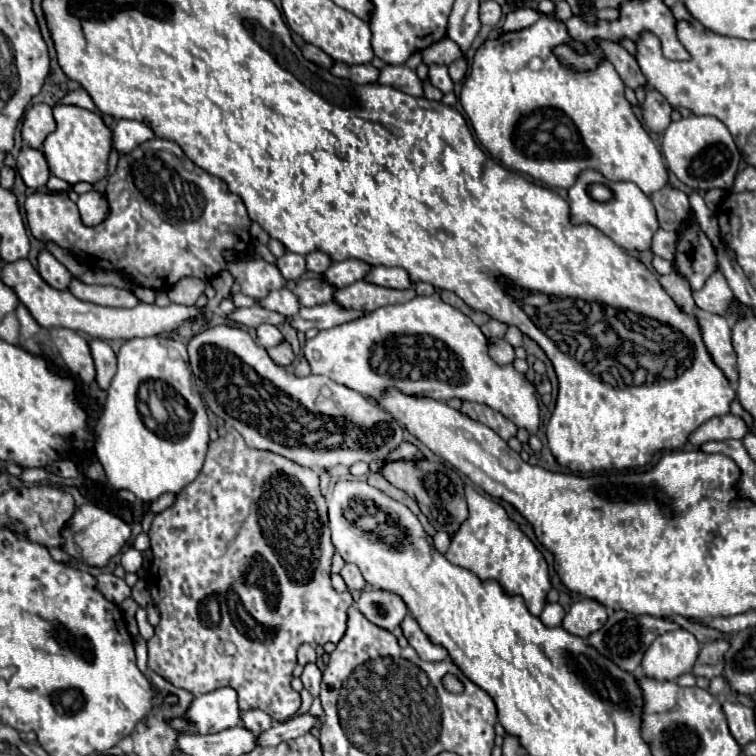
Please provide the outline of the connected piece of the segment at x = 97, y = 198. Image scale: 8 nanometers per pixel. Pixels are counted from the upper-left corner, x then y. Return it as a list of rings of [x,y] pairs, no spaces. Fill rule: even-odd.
[[[86,192],[78,198],[80,218],[86,226],[96,226],[108,216],[108,202],[100,192]]]

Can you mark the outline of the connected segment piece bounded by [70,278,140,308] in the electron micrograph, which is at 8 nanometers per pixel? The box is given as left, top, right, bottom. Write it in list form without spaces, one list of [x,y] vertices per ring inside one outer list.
[[[76,278],[70,284],[70,292],[84,300],[84,302],[92,302],[98,306],[112,306],[112,308],[132,308],[138,306],[140,300],[130,292],[130,290],[122,290],[116,286],[88,286],[78,282]]]

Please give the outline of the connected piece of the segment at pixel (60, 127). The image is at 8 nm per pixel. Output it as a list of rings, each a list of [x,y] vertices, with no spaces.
[[[54,106],[56,130],[44,140],[44,156],[50,166],[50,174],[68,182],[70,186],[78,182],[90,182],[106,176],[106,162],[112,148],[112,130],[102,122],[100,114],[88,112],[78,106]]]

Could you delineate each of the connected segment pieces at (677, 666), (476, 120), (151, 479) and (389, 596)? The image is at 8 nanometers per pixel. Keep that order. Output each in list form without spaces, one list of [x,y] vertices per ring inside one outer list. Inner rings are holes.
[[[684,628],[660,634],[642,658],[642,668],[648,678],[676,680],[692,670],[700,652],[696,636]]]
[[[543,16],[530,28],[506,32],[506,38],[484,40],[480,44],[460,92],[460,104],[480,144],[504,166],[528,174],[550,188],[570,188],[584,168],[600,170],[608,180],[634,182],[644,194],[670,186],[664,158],[656,142],[634,116],[630,102],[624,98],[626,86],[614,66],[604,60],[594,72],[572,72],[552,54],[552,48],[564,42],[572,42],[566,26]]]
[[[166,336],[132,338],[122,344],[122,348],[118,352],[118,372],[106,392],[102,416],[98,418],[96,428],[94,428],[96,456],[106,472],[108,482],[116,490],[130,490],[140,500],[152,502],[168,492],[178,494],[184,486],[188,486],[196,478],[196,474],[200,474],[200,466],[204,464],[204,456],[206,456],[206,448],[208,448],[210,420],[208,420],[206,406],[192,382],[192,372],[188,366],[186,344],[182,344],[174,338],[166,338]],[[148,380],[160,380],[164,384],[164,402],[166,402],[166,408],[170,410],[170,420],[166,424],[162,424],[162,428],[156,428],[156,430],[146,428],[146,424],[138,412],[138,388],[142,382],[148,382]]]
[[[366,588],[356,602],[356,608],[376,626],[384,630],[394,630],[400,626],[404,616],[408,614],[408,606],[398,594],[378,590],[378,588]]]

